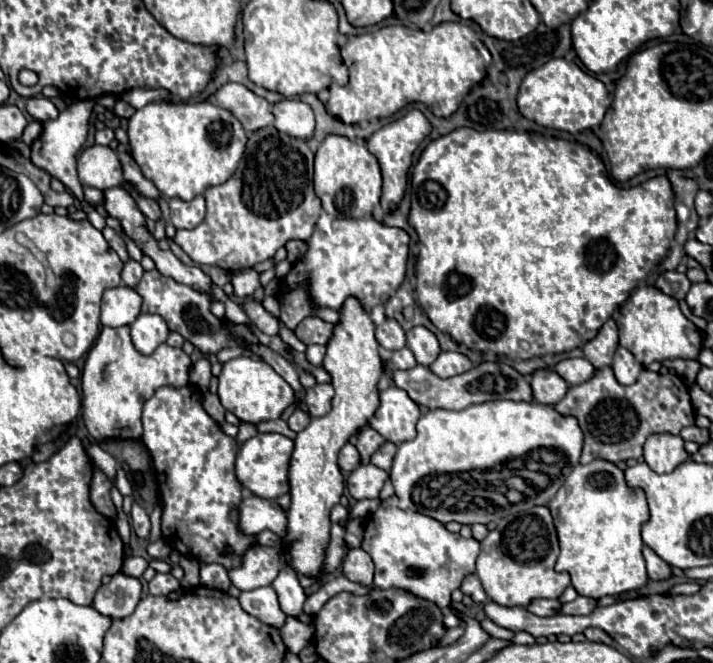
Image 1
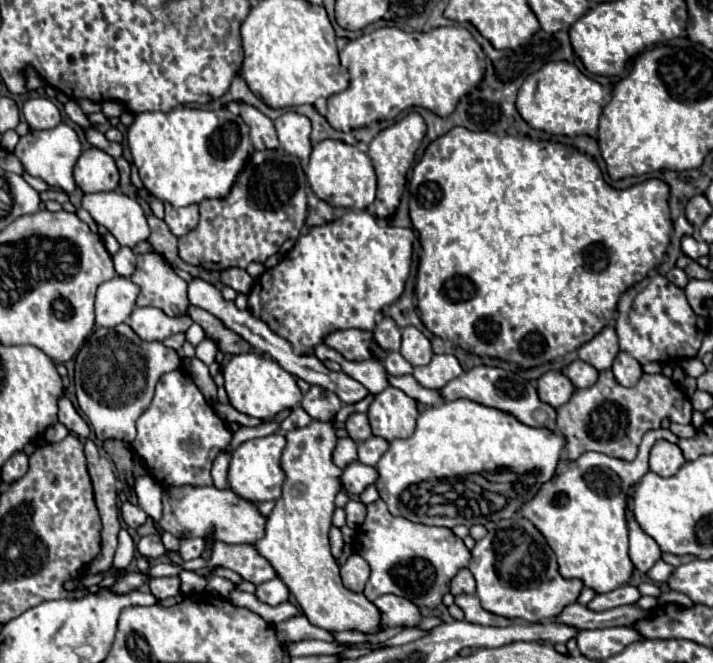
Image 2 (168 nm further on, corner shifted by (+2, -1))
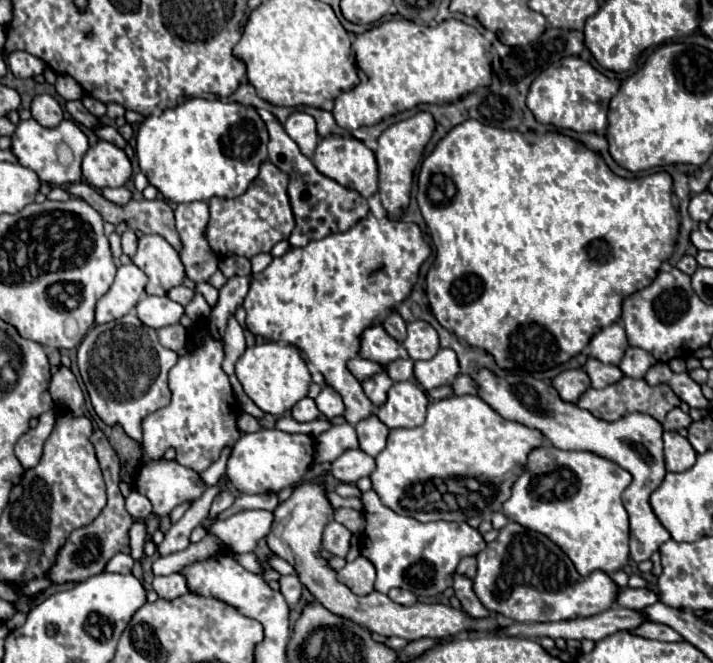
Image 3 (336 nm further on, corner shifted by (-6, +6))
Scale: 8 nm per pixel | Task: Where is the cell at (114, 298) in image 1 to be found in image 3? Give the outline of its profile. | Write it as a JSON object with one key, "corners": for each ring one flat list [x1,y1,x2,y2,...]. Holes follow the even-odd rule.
{"corners":[[119,265,117,275,109,291,97,301,95,305,95,321,97,323,111,323,127,315,139,301,145,289,145,273,129,265]]}

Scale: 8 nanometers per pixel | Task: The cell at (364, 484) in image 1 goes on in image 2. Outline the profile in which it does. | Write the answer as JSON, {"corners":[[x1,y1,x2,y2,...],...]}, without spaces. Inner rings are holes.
{"corners":[[351,462,343,474,341,474,341,484,351,496,359,496,367,486,375,484,379,478,377,470,373,466,365,466,361,462]]}

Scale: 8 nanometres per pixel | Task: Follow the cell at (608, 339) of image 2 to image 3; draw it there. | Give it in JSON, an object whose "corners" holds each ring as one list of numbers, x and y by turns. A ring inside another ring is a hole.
{"corners":[[613,323,591,339,589,353,591,353,591,357,595,357,603,363,619,365,627,347,629,347,629,343,627,343,625,329,619,323]]}

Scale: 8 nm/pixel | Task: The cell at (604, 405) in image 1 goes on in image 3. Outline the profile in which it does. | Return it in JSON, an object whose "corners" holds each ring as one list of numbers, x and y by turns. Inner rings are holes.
{"corners":[[623,377,619,383,615,385,609,385,605,389,589,389,585,391,585,395,581,395,579,403,577,403,581,409,587,409,591,411,593,415,597,415,599,419,605,419,605,421,613,421,613,419,619,419,623,415,629,415,629,413,647,413,651,417,655,417,657,421,663,421,665,415,673,409,673,407,679,407,681,405,681,399,673,393,673,389,669,385,657,385,657,387,651,387,645,383,645,379,631,379,631,377]]}

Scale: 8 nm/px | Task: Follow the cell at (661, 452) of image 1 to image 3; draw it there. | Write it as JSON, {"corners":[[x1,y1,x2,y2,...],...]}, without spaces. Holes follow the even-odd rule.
{"corners":[[665,431,663,441,665,441,667,471,681,473,681,471,687,471,689,467,695,465,697,453,695,453,695,449,691,447,691,443,685,437,681,437,675,431]]}

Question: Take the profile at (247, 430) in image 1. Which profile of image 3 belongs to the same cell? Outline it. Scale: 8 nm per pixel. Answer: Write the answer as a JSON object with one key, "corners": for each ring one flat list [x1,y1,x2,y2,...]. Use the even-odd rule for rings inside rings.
{"corners":[[217,483,215,487,211,489,205,489,205,493,191,505,191,509,165,533,165,539,161,545,157,545,157,551,161,557,165,555,171,555,171,553,177,553,177,551,183,551,187,545,189,545,189,533,201,525,201,521,209,515,209,507,211,507,211,501,213,497,221,491,221,483]]}

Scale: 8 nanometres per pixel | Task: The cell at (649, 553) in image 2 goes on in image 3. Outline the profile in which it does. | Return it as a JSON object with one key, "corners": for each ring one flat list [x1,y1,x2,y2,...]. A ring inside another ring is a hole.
{"corners":[[481,369,475,377,477,385,481,387,479,397,491,405,501,417,509,421,517,421,529,429,537,429,547,437,557,449,579,449,591,451,599,457,605,457,623,469,627,469,633,477,631,485,623,491,623,505,629,513,631,535,629,535,629,549,633,561,647,561,657,551,657,547,671,539,669,531,661,525,657,515,649,505,651,493,663,483,667,469,663,459,663,441,661,433,663,427,651,415,645,413,631,413,617,421,603,421,593,417,589,411,577,407,575,403,565,403,557,395,553,385,547,385,539,379,525,377,525,375,507,375,497,377,487,369]]}

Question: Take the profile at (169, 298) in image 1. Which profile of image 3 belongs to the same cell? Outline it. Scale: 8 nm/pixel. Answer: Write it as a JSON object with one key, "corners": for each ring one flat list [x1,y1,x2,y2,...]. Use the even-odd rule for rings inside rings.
{"corners":[[143,235,133,263,147,275,145,291,149,295,165,295,169,287,181,285,185,277,179,253,161,235]]}

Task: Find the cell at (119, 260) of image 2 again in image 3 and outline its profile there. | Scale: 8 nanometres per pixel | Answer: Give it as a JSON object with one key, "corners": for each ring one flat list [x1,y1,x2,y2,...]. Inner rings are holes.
{"corners":[[131,229,121,233,121,245,123,245,123,253,133,257,133,251,137,251,137,237,135,237,135,233]]}

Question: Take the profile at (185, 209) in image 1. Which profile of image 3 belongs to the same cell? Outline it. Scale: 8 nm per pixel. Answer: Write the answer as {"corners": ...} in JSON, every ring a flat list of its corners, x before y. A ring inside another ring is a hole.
{"corners":[[193,201,193,203,179,203,175,207,175,223,177,223,177,233,181,237,181,251,179,251,179,259,185,267,185,275,195,283,195,293,201,293,207,303,213,307,217,303,217,289,213,285,209,285,209,277,217,271,219,265,219,257,213,253,213,249,209,247,207,239,205,239,205,229,207,229,207,221,209,221,209,207,203,201]]}

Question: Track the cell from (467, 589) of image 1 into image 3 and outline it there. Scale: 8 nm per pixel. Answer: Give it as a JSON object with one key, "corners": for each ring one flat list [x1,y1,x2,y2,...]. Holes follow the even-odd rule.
{"corners":[[465,557,465,559,461,559,461,561,459,561,459,567,457,567,457,573,473,579,473,575,477,573,477,561,475,561,475,557]]}

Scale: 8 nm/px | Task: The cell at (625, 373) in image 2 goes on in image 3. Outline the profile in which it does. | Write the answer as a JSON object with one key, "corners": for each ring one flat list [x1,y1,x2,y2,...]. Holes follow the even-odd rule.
{"corners":[[629,347,629,349,625,351,623,361,619,363,619,369,621,369,627,377,639,379,639,377,645,377,647,369,649,369,651,365,655,365,655,363,657,363,655,357,649,355,647,351,643,351,643,349,639,349,639,347]]}

